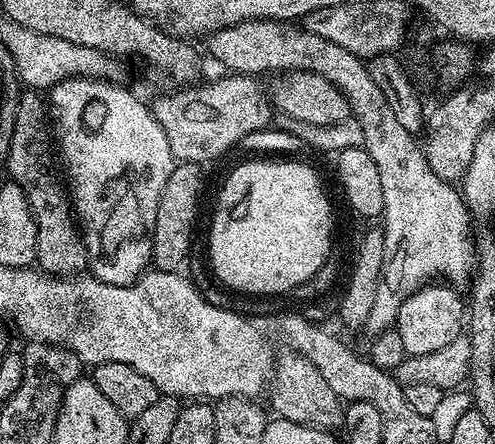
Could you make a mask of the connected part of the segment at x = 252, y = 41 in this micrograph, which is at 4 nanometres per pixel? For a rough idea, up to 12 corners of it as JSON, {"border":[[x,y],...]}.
{"border":[[290,21],[209,36],[227,72],[314,71],[380,169],[383,269],[365,330],[473,280],[471,208],[356,53]]}

